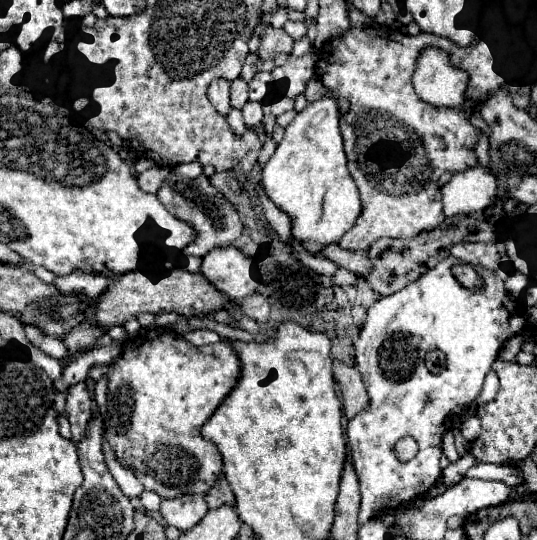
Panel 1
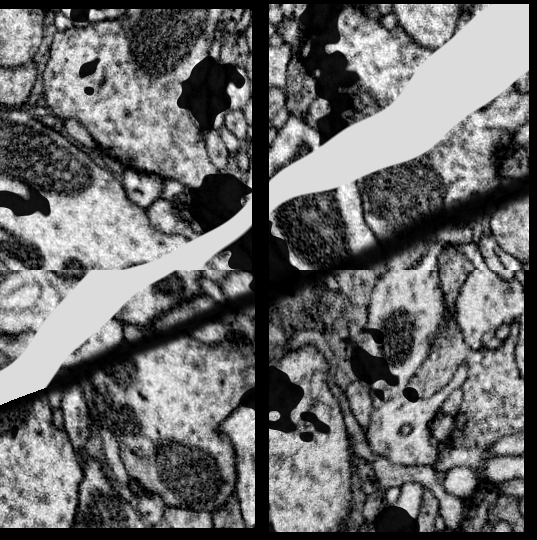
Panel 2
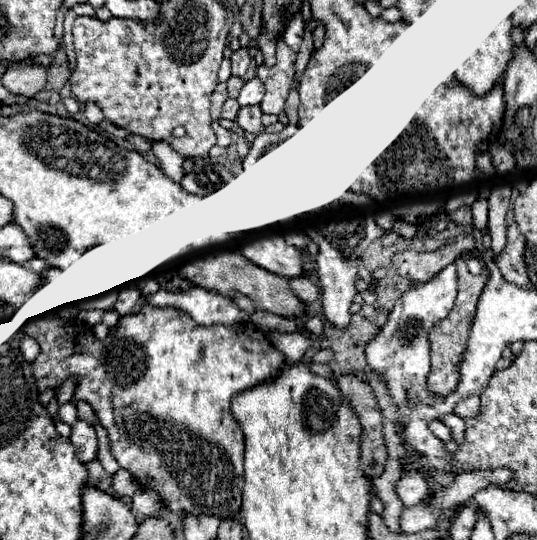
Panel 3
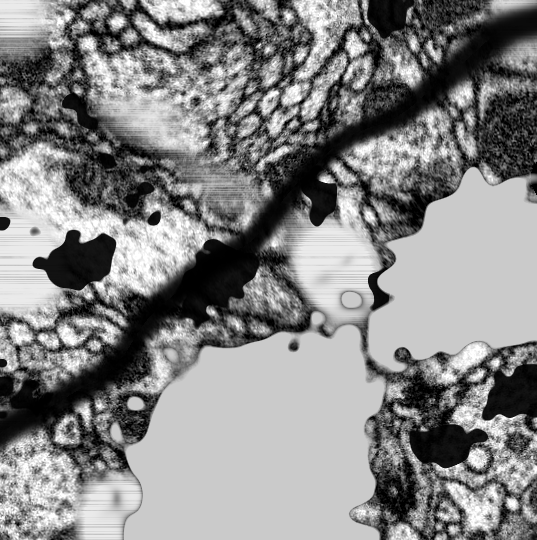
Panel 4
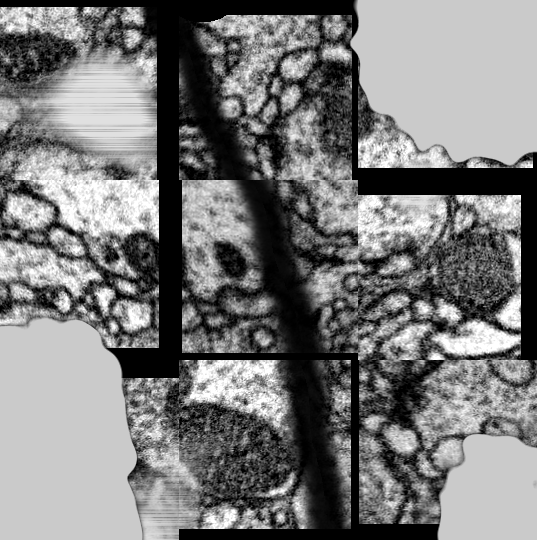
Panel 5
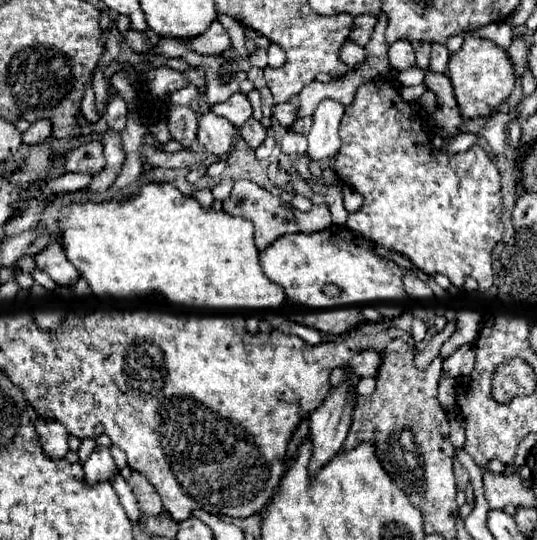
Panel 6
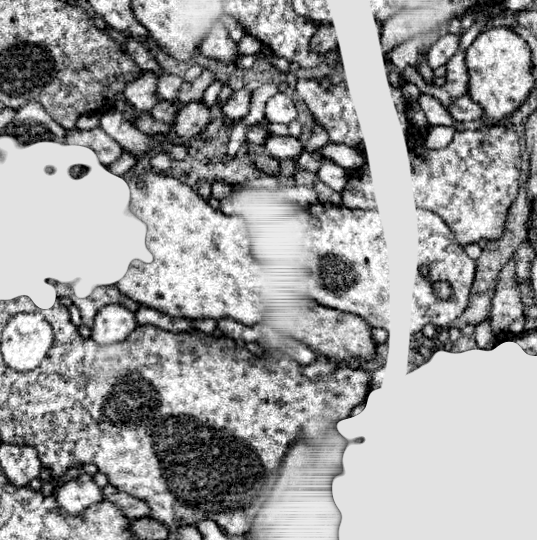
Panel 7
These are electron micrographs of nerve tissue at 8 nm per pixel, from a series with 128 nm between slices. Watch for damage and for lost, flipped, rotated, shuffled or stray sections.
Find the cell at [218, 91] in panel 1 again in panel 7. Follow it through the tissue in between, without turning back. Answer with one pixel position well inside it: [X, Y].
[237, 107]

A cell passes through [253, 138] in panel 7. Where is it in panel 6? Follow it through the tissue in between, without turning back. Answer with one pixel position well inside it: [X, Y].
[253, 131]

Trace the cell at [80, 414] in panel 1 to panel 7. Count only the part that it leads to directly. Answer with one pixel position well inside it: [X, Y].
[78, 493]

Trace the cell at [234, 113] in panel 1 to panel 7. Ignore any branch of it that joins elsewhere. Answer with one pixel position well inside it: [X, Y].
[164, 111]

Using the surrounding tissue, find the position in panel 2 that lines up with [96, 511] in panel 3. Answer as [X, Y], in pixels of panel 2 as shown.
[101, 514]

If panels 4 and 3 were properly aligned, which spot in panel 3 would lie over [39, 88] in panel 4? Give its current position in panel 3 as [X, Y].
[39, 76]

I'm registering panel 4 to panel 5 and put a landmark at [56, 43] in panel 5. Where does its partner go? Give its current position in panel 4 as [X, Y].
[48, 36]

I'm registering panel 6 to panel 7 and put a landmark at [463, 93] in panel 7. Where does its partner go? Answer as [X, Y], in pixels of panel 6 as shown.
[450, 112]

